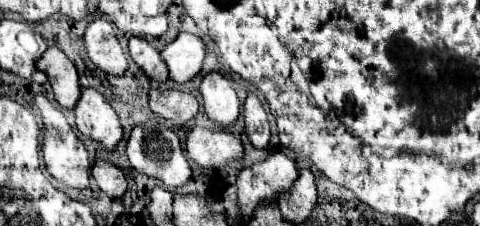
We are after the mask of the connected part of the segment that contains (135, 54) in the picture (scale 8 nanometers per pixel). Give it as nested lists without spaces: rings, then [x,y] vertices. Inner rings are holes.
[[[132,38],[130,44],[130,56],[132,60],[140,66],[140,70],[152,78],[152,80],[158,80],[158,82],[164,82],[168,78],[168,68],[164,64],[164,60],[160,58],[160,52],[156,48],[152,48],[146,40],[140,40],[140,38]]]

